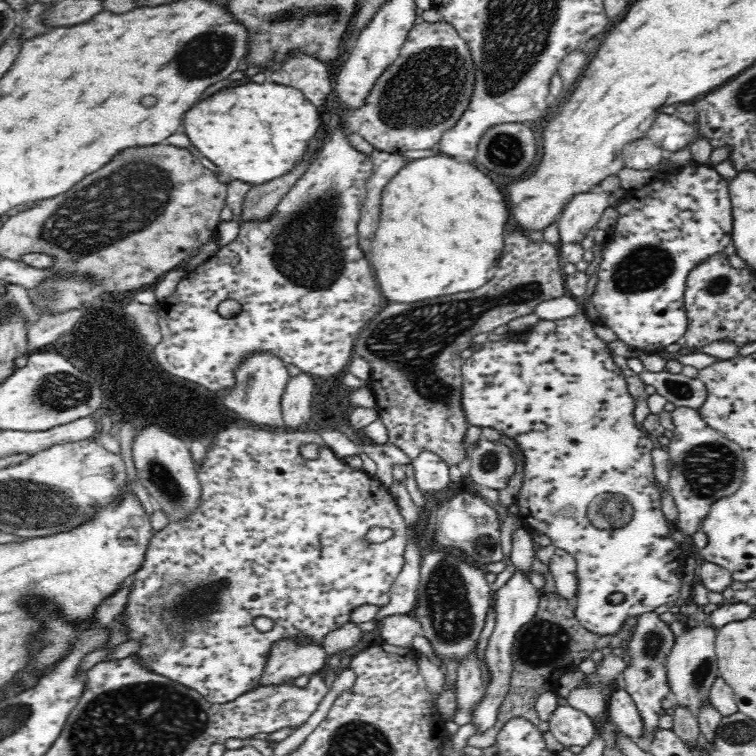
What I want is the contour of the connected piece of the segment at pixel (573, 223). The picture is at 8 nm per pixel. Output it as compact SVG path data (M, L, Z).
M590 191L570 198L558 217L561 243L582 242L611 203L611 194L606 192L596 194Z

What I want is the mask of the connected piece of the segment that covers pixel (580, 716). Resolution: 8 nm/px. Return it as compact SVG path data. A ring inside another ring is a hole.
M570 705L558 706L552 712L549 732L564 747L589 746L595 740L595 725L592 717Z

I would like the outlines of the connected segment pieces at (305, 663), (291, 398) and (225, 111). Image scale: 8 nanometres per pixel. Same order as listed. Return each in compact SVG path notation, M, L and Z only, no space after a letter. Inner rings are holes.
M308 635L281 638L270 647L261 685L294 682L299 676L322 672L326 655L323 643L312 641Z
M303 371L297 377L290 378L281 398L283 430L298 432L312 418L311 402L313 390L312 374Z
M252 82L210 94L194 104L182 122L190 142L222 172L250 184L262 184L292 168L306 140L317 134L320 120L318 107L300 90L275 82Z

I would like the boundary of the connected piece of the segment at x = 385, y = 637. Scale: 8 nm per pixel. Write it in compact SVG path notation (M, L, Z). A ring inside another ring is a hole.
M392 615L382 621L383 627L379 641L392 646L412 647L413 638L421 634L420 625L413 617Z

